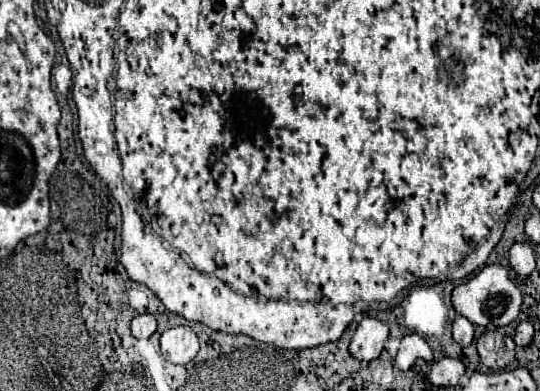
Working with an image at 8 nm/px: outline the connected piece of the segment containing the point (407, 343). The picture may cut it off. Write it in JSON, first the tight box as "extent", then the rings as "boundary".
{"extent":[396,334,434,370],"boundary":[[[408,334],[402,338],[402,344],[400,344],[400,350],[396,354],[396,364],[400,370],[408,370],[414,366],[416,360],[426,360],[426,362],[432,362],[434,354],[432,354],[432,348],[428,346],[428,342],[424,340],[424,336],[420,334]]]}

